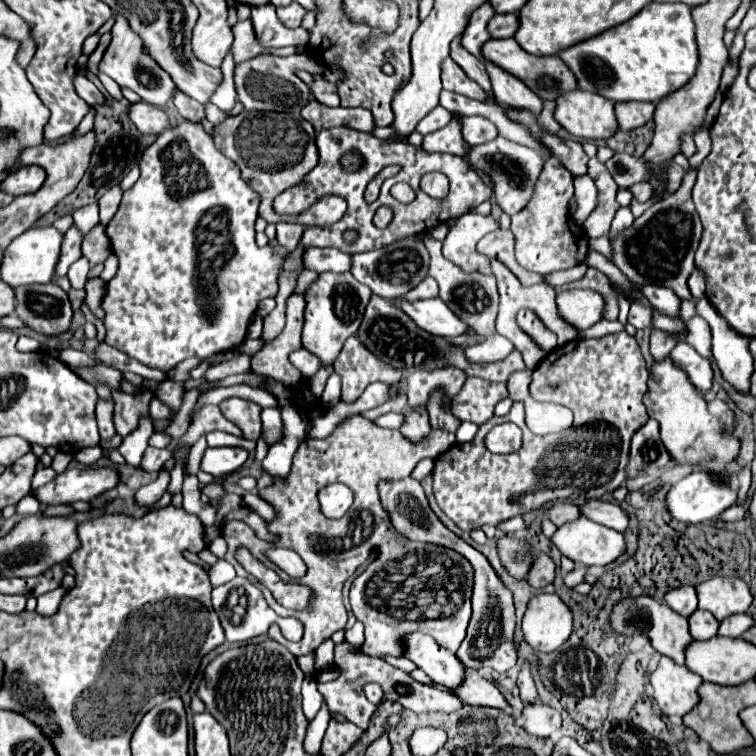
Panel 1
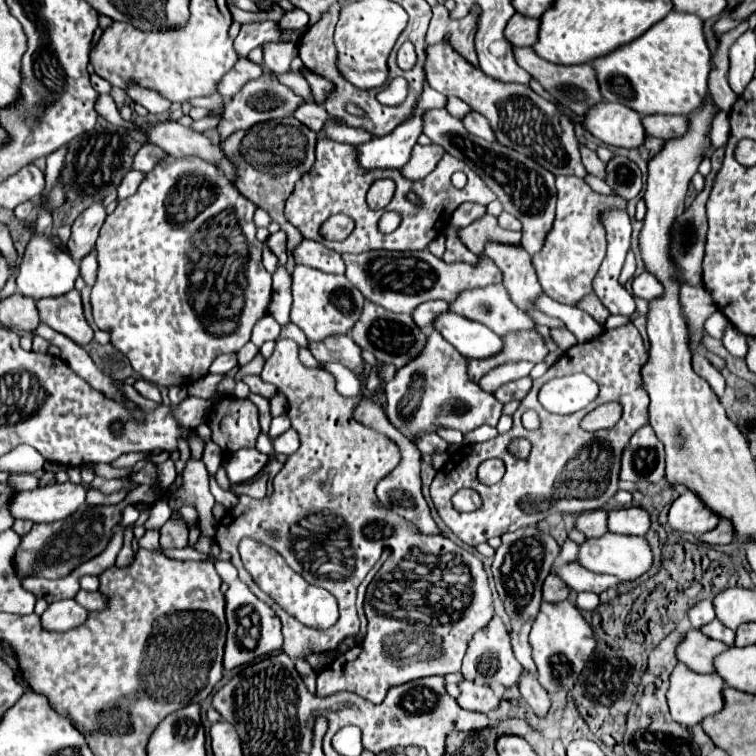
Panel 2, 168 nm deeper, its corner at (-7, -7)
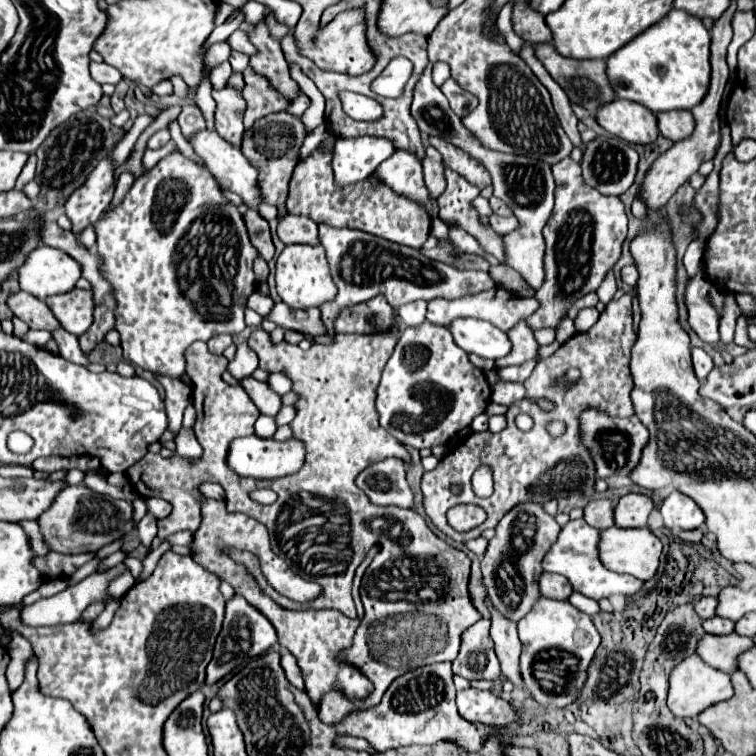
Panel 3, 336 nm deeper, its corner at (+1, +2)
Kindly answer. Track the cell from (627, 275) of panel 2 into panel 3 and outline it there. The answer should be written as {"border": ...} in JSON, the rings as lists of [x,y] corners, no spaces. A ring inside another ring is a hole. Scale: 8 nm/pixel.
{"border":[[[611,269],[596,291],[599,297],[599,301],[607,305],[613,299],[616,290],[617,283],[613,270]]]}

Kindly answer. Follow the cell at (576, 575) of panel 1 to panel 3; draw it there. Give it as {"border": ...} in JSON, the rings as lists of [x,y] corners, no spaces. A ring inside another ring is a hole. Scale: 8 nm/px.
{"border":[[[583,518],[569,520],[569,524],[563,526],[557,542],[551,546],[549,554],[543,558],[543,570],[565,576],[571,582],[573,590],[577,590],[593,600],[607,598],[611,594],[623,594],[623,596],[635,594],[643,582],[633,576],[609,572],[607,568],[603,568],[599,562],[599,554],[597,554],[597,540],[599,540],[599,530],[591,528]]]}

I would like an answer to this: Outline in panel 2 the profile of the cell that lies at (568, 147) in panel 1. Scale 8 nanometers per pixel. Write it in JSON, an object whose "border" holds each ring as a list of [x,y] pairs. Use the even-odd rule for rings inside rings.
{"border":[[[441,41],[437,45],[427,47],[425,73],[427,73],[427,83],[435,91],[443,93],[445,97],[455,95],[461,101],[465,101],[473,111],[481,113],[489,121],[495,139],[501,145],[537,161],[553,175],[585,177],[587,171],[581,163],[579,141],[575,137],[573,121],[565,117],[553,103],[539,97],[527,85],[503,83],[499,79],[485,75],[481,67],[475,67],[467,59],[463,59],[449,41]]]}

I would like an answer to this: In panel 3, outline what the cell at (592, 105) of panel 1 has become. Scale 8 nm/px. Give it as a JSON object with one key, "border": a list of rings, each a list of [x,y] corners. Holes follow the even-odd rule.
{"border":[[[615,98],[613,102],[599,106],[593,118],[601,128],[629,144],[649,144],[659,134],[655,114],[631,100]]]}

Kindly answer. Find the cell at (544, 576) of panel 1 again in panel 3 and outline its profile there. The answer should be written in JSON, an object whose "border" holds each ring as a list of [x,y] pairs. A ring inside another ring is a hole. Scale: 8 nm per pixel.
{"border":[[[549,572],[541,574],[539,590],[541,590],[541,596],[553,598],[553,600],[567,600],[569,594],[573,592],[573,588],[569,586],[569,582],[563,576],[549,574]]]}

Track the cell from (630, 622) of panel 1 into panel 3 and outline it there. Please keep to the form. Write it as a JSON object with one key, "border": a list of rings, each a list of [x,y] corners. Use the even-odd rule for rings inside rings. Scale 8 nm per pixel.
{"border":[[[705,634],[701,642],[697,642],[695,652],[709,666],[723,672],[733,672],[737,668],[737,656],[751,646],[753,646],[753,640],[743,638],[739,634],[727,634],[727,636]]]}

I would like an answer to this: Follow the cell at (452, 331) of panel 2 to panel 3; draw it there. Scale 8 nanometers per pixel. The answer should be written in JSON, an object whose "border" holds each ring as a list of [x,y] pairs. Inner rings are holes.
{"border":[[[455,318],[449,326],[453,340],[467,354],[477,354],[481,358],[503,358],[511,350],[511,342],[505,332],[493,324],[477,318]]]}

